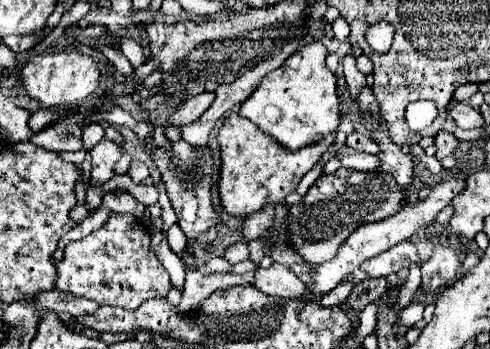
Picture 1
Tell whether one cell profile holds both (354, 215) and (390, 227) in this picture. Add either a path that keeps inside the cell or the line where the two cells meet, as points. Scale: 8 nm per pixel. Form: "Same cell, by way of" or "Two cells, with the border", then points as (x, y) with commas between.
Two cells, with the border (344, 241), (345, 238), (348, 238), (362, 225), (375, 223), (376, 221), (384, 220), (386, 217), (396, 215), (405, 204)

